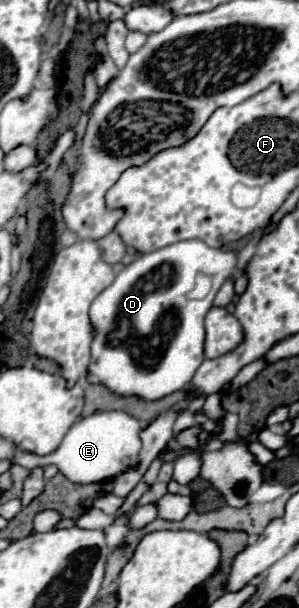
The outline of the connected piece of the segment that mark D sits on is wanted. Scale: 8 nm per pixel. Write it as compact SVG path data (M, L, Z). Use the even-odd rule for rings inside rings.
M188 239L188 241L178 241L172 243L168 247L162 247L158 251L146 253L146 255L138 255L130 265L126 265L114 279L114 283L110 287L106 287L92 303L90 307L90 323L92 323L92 331L94 331L94 339L90 345L90 365L88 365L88 373L94 375L98 381L96 383L104 383L104 387L108 387L108 391L116 391L116 395L140 395L140 399L162 399L164 395L170 395L174 391L182 391L184 387L188 387L188 383L192 381L196 369L200 367L200 363L204 361L204 317L212 307L212 299L216 295L216 291L220 289L220 285L232 275L236 267L236 255L232 251L222 251L222 249L212 249L208 247L202 239ZM198 273L208 273L214 281L212 291L208 293L208 297L196 301L196 299L188 299L186 293L194 289L194 277Z

